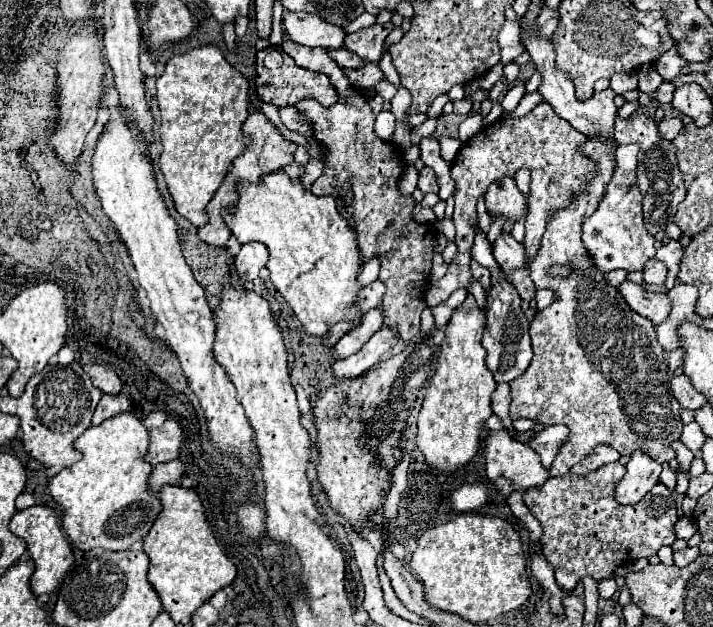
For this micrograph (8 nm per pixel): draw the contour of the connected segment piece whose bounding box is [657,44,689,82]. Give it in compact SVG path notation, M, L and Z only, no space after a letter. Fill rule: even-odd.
M677 44L665 52L659 60L657 60L657 72L663 76L663 80L673 80L673 78L679 78L681 76L681 70L687 66L689 62L683 60L683 56L679 56L677 52Z

